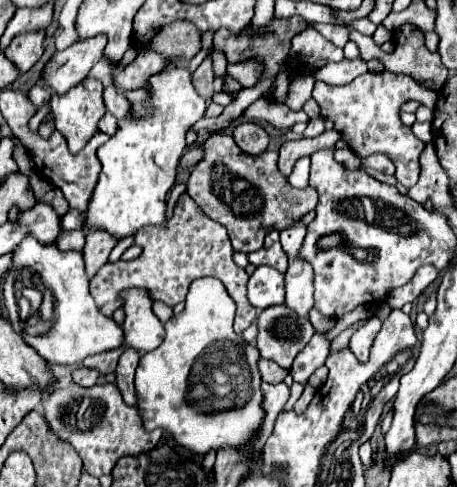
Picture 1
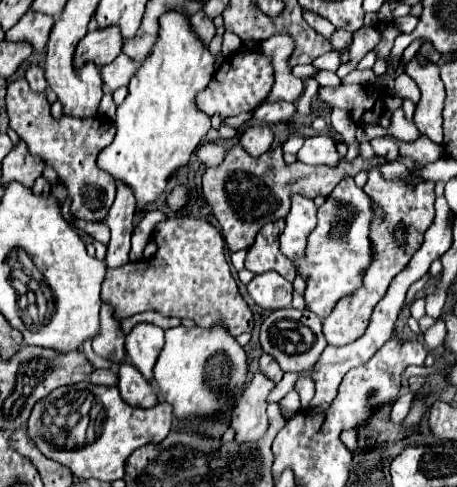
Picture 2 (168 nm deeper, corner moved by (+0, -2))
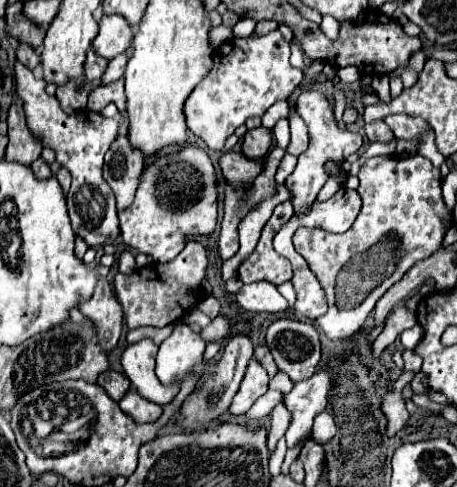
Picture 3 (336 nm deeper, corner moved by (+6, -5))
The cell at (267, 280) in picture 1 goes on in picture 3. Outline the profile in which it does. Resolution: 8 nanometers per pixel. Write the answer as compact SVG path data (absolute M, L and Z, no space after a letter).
M254 282L242 286L236 294L236 302L244 310L252 312L280 312L288 308L286 298L270 282Z

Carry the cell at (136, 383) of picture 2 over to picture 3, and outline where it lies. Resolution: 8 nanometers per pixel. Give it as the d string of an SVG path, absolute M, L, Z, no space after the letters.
M130 390L118 404L124 410L124 414L134 418L134 422L138 422L138 424L156 422L162 414L162 406L144 400L136 390Z

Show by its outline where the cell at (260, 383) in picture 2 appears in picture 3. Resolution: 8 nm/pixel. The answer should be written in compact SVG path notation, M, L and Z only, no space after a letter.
M250 360L246 376L240 384L240 390L234 396L234 402L230 406L232 414L246 414L246 410L250 410L250 406L268 390L268 374L262 368L262 364L258 364L258 360Z

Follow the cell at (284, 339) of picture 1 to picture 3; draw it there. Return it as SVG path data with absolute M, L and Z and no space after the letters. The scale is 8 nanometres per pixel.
M276 320L266 332L266 344L276 360L276 366L284 370L292 382L302 382L316 372L316 366L320 362L320 340L312 324L296 320Z

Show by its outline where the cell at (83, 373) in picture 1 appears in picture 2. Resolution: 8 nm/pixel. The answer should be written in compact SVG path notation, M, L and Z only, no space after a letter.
M94 369L90 375L88 375L90 383L92 385L116 385L118 383L118 377L116 373L108 371L108 369Z

